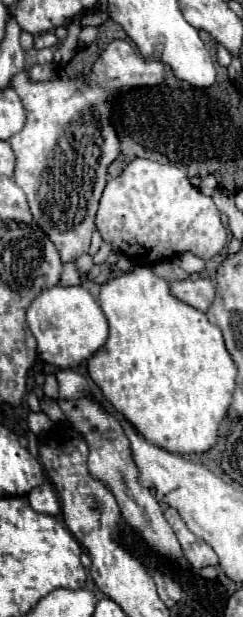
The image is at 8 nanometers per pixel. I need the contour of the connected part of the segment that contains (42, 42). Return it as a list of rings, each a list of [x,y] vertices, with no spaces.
[[[43,32],[41,36],[37,36],[37,38],[35,38],[33,48],[35,48],[35,50],[41,50],[41,48],[51,48],[55,42],[57,42],[57,36],[55,36],[55,34],[51,34],[51,32]]]

